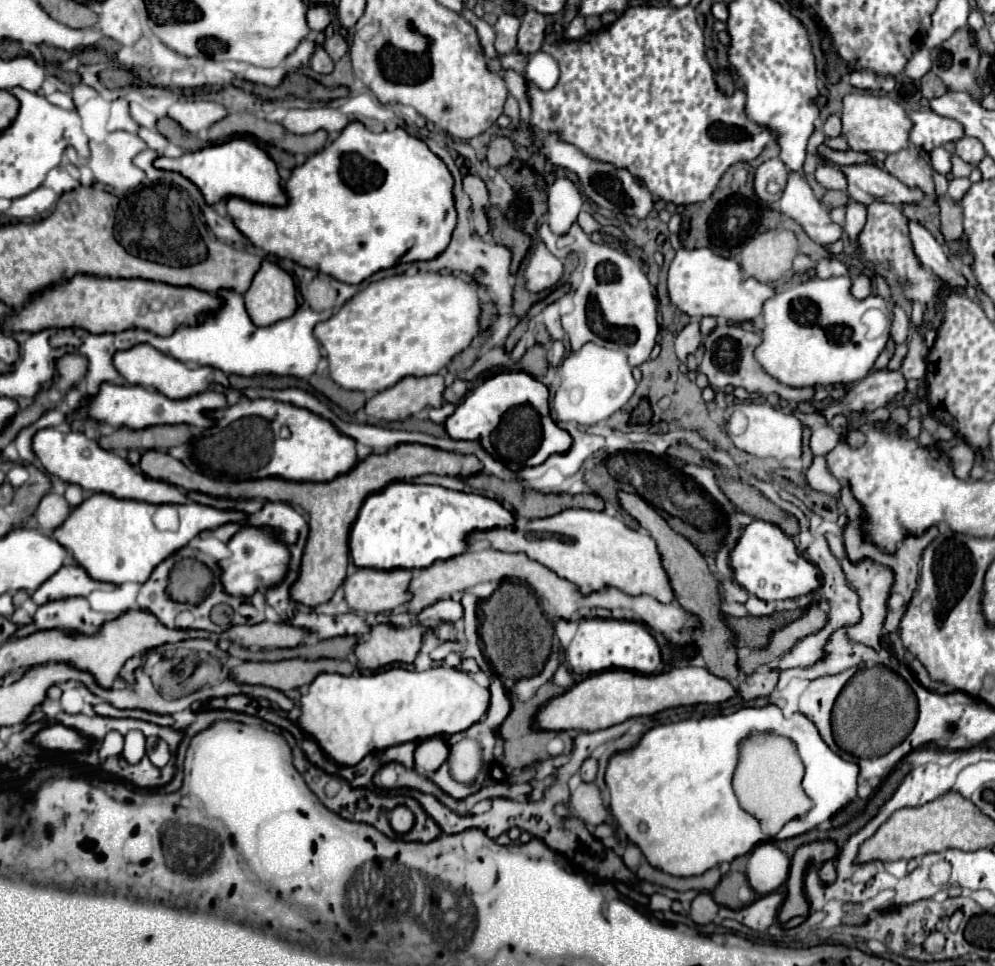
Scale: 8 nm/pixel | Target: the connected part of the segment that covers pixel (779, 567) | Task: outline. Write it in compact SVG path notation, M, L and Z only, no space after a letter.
M758 519L742 529L742 535L730 551L730 567L734 571L734 581L750 595L756 595L764 601L784 601L792 597L802 597L820 587L818 567L798 555L794 541L784 535L780 527Z

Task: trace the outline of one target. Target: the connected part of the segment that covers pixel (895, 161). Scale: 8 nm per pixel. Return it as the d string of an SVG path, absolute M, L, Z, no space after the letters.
M908 147L894 155L888 155L884 161L884 169L892 173L906 187L918 187L926 199L934 201L934 171L930 167L930 155L922 149Z

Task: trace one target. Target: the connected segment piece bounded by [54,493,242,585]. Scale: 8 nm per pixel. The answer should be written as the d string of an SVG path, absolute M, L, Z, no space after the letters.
M94 493L84 499L78 507L72 509L68 519L54 529L54 539L64 545L76 563L86 569L86 573L96 581L108 583L144 583L152 569L170 557L174 551L184 547L194 535L204 529L216 529L224 523L240 523L242 513L236 511L220 511L214 507L206 507L200 503L184 503L180 509L180 529L178 531L158 531L152 523L152 515L156 505L116 499L106 493Z

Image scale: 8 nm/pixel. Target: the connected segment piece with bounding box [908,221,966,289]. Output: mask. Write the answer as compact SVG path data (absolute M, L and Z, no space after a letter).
M908 221L908 227L910 227L912 249L914 249L916 257L918 257L918 261L924 267L930 267L948 285L952 285L956 289L966 289L966 279L952 269L952 263L948 261L946 251L936 241L936 237L924 225L920 225L918 221Z

